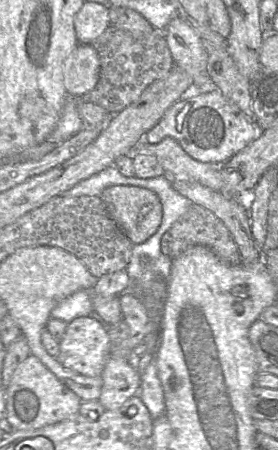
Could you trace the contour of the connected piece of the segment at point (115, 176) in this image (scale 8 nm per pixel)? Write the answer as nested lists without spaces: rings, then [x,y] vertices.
[[[115,165],[107,167],[101,172],[82,180],[71,189],[65,191],[62,197],[81,197],[81,196],[100,196],[102,191],[108,187],[115,185],[123,185],[128,180],[135,180],[135,177],[126,177],[122,175]]]

